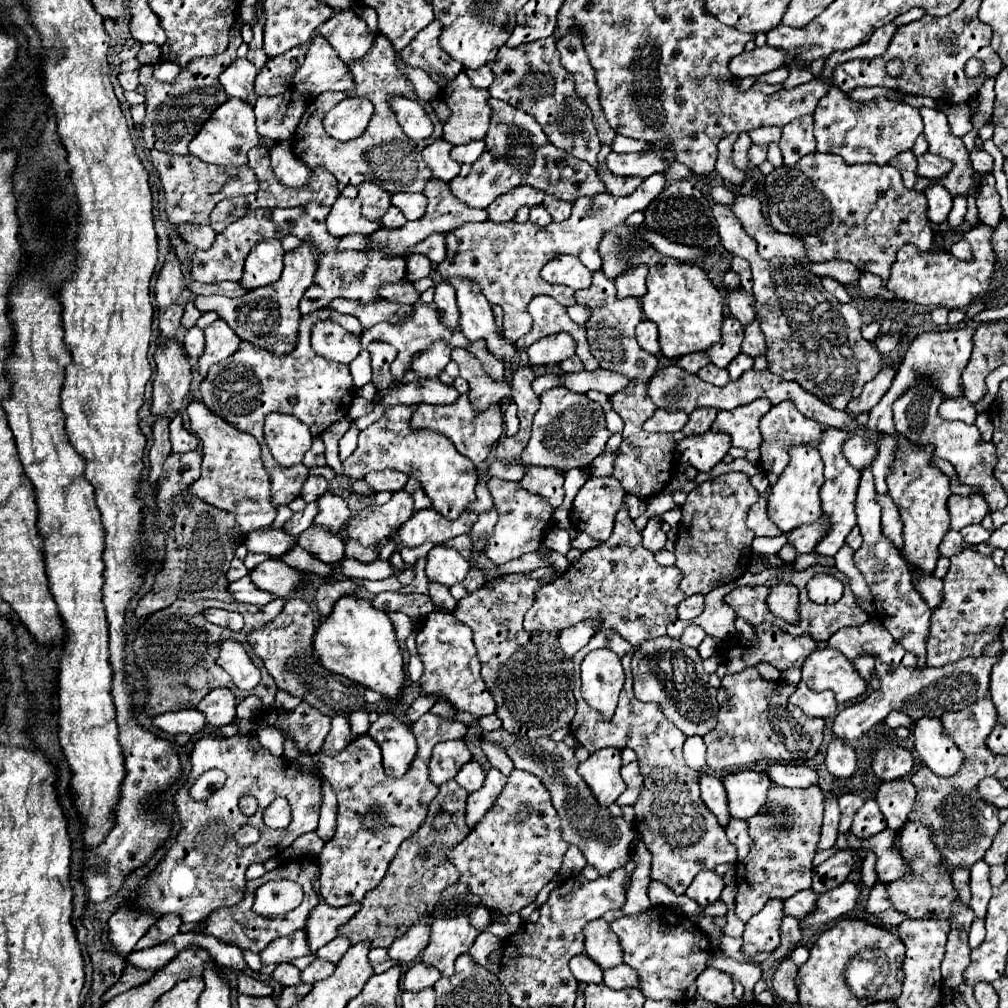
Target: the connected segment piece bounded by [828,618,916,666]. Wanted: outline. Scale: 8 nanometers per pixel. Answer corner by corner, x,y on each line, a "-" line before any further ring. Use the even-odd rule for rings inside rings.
870,618
866,624
858,628
842,628
828,640
830,648
840,650
848,660
856,660
858,654
878,654
886,664
902,664
902,666
916,666
916,656
912,652
904,652
892,634
876,620

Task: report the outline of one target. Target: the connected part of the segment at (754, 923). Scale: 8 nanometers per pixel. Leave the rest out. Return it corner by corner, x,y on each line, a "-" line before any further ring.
772,898
746,922
742,954
752,958
760,952
772,952
780,946
780,922
784,918
784,900

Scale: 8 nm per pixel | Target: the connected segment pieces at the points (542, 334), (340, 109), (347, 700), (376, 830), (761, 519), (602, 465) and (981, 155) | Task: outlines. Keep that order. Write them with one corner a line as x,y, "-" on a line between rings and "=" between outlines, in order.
536,296
536,300
530,302
528,312
534,318
534,328
516,342
516,346
520,350
526,350
532,342
546,338
550,334
566,332
576,340
576,354
580,356
584,368
588,372
598,368
598,362
594,360
594,356
590,356
590,348
586,342
586,330
580,328
580,324
570,320
570,316
566,314
566,308
562,304
556,304
556,300
550,296
=
344,98
324,116
324,130
336,140
352,140
364,134
374,106
368,98
=
290,598
284,604
284,610
264,628
250,632
248,642
252,644
254,652
262,658
268,674
274,678
276,686
300,700
306,700
312,708
320,710
322,714
334,718
334,716
350,716
354,710
364,708
364,692
366,688
356,684
352,686
350,680
346,678
338,678
340,682
334,684
334,674
324,670
320,666
320,662
314,656
314,648
312,648
312,636
316,632
314,628
314,614
310,610
310,606
300,600
300,598
=
426,712
412,724
412,734
418,740
418,754
402,778
384,774
380,748
368,734
354,738
350,746
334,756
322,752
312,756
322,778
334,788
338,796
336,836
320,852
320,894
328,906
340,908
362,902
366,892
380,884
398,846
424,824
428,806
438,794
438,786
432,784
428,776
432,748
438,742
462,740
466,732
466,724
=
760,496
758,502
750,508
748,512
748,528
754,530
756,536
780,536
780,528
776,528
776,524
772,524
772,520
768,518
766,512
766,498
=
602,452
590,466
594,476
610,476
612,474
612,462
614,462
614,452
=
974,148
970,153
970,159
974,170
980,174
993,170
994,159
984,149

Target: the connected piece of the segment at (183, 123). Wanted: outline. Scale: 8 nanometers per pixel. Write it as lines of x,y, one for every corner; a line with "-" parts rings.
236,20
230,32
230,46
224,54
214,58
196,58
188,68
182,68
174,82
158,82
152,76
152,66
140,68
140,84
146,86
146,118
142,122
142,138
148,148
156,148
162,152
188,154
188,144
200,132
202,124
210,118
210,114
228,100
224,88
220,88
218,76
236,60
236,50
242,44
240,34
242,22

